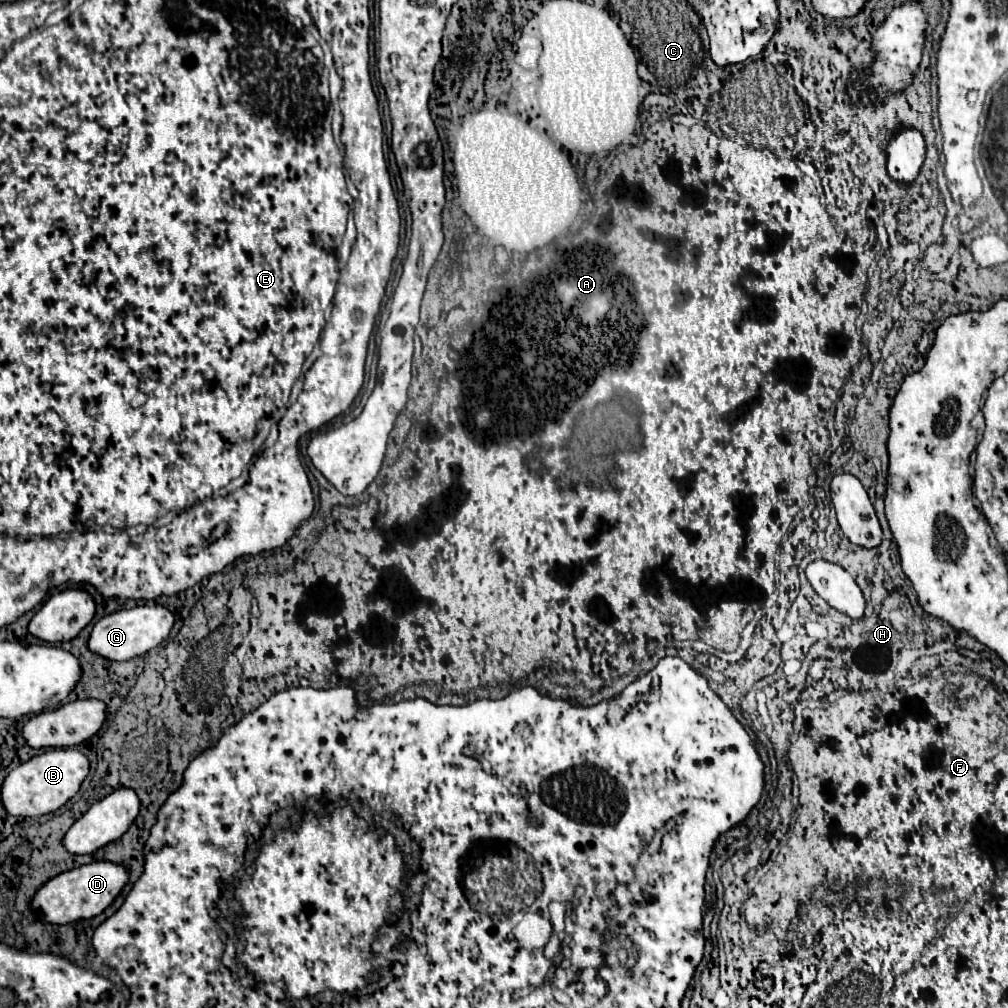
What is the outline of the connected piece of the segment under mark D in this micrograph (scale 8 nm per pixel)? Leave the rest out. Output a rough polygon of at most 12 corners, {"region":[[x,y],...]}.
{"region":[[99,860],[51,878],[31,908],[49,924],[99,916],[129,880]]}

